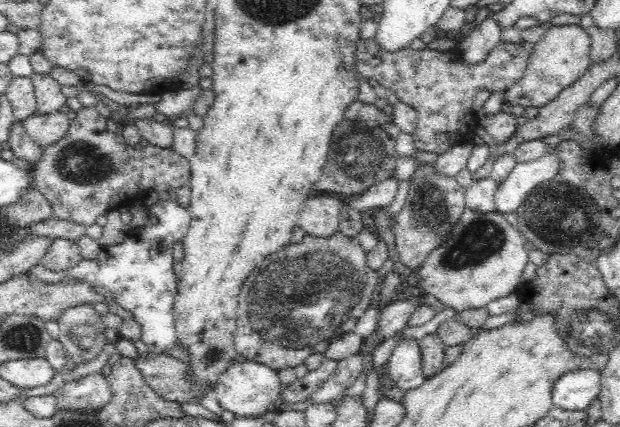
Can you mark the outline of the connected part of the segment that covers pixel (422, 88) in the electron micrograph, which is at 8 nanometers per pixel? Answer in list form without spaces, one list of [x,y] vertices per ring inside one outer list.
[[[359,39],[355,48],[357,72],[364,78],[375,78],[379,86],[391,91],[399,103],[405,103],[417,114],[417,131],[412,138],[417,150],[435,153],[438,156],[451,149],[455,142],[479,131],[480,124],[472,112],[473,100],[482,90],[508,90],[525,72],[528,52],[523,41],[502,40],[476,63],[471,63],[459,54],[456,47],[446,51],[437,49],[415,50],[409,47],[394,51],[383,49],[377,39]]]

